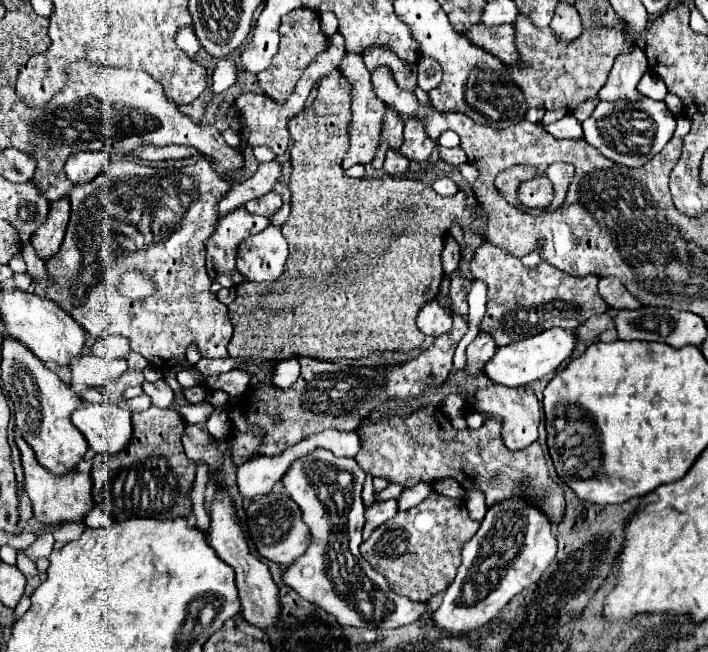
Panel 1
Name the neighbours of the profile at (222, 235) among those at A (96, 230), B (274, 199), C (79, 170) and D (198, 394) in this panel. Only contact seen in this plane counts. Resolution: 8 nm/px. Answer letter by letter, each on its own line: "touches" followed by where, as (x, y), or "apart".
A: touches (206, 249)
B: touches (256, 214)
C: apart
D: apart

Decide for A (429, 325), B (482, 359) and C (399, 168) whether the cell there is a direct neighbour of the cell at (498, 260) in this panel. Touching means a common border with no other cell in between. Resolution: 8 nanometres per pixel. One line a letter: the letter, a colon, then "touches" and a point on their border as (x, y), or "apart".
A: apart
B: touches (490, 336)
C: apart

